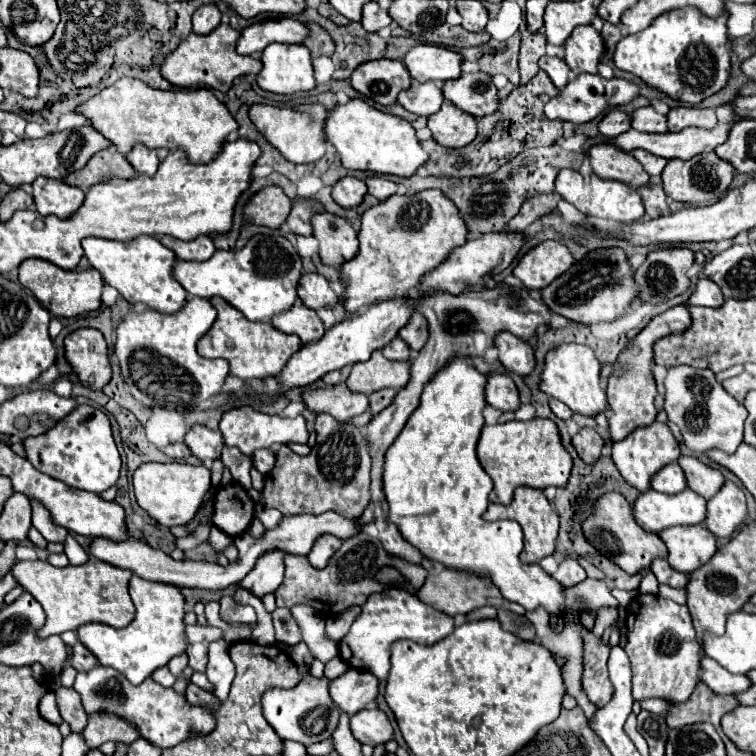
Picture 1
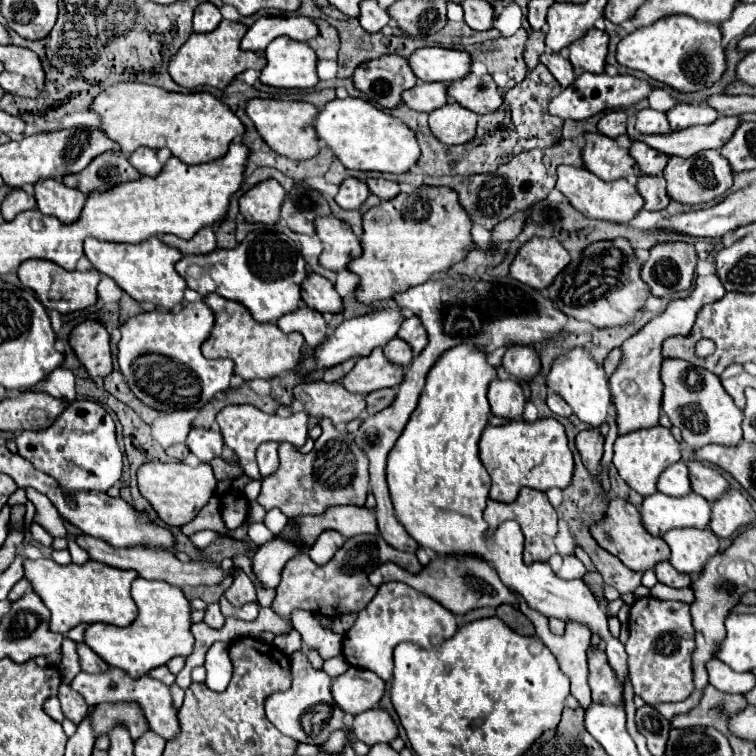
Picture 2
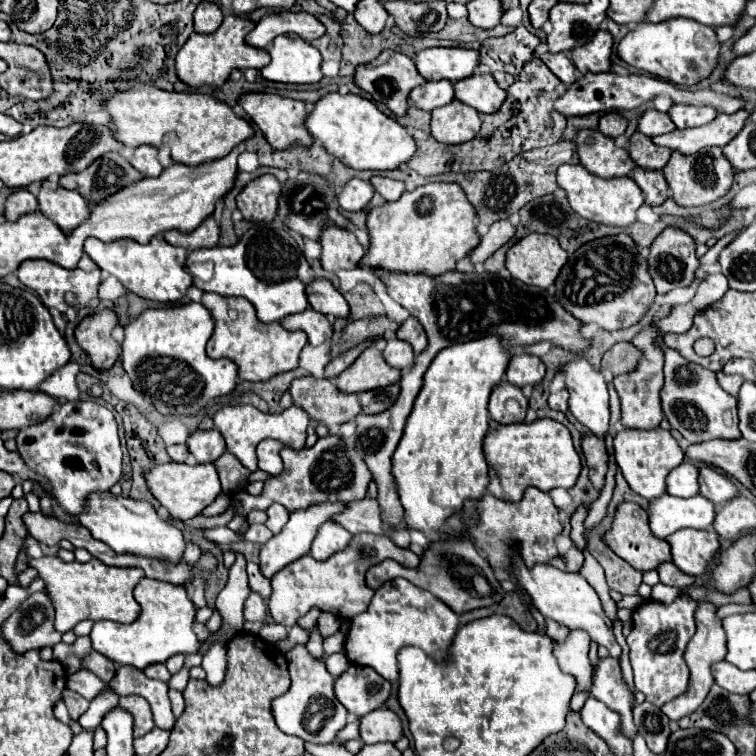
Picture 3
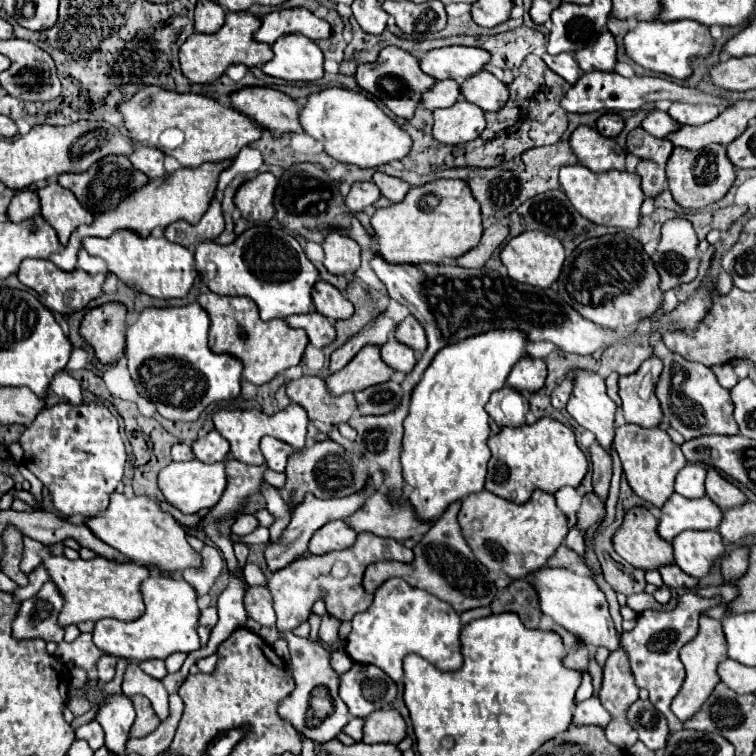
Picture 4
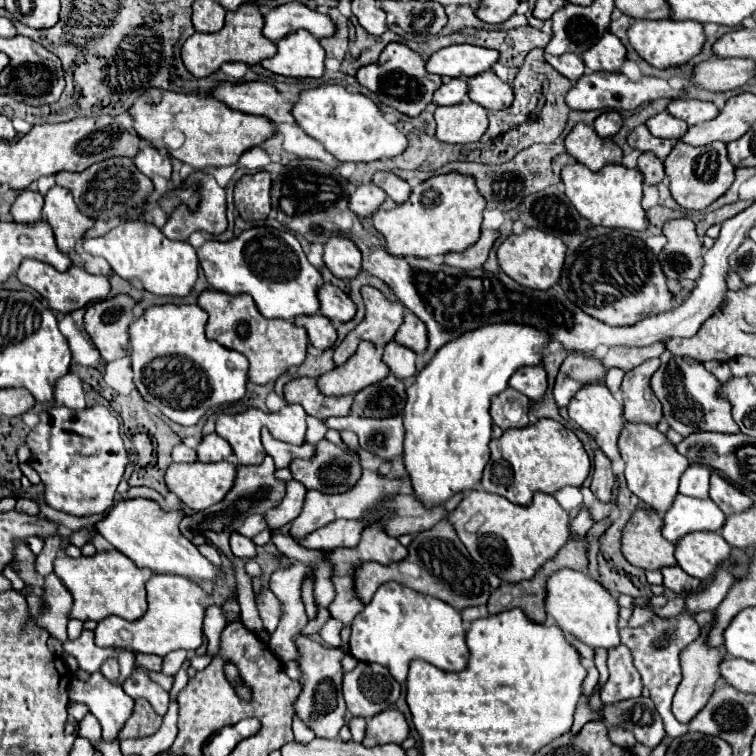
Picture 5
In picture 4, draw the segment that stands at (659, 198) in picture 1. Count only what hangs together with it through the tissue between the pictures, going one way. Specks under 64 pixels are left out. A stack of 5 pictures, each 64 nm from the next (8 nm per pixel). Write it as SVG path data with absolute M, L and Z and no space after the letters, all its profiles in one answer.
M638 162L636 174L640 176L642 182L642 190L648 198L656 198L664 192L666 188L666 174L664 168L660 168L658 164L652 162Z

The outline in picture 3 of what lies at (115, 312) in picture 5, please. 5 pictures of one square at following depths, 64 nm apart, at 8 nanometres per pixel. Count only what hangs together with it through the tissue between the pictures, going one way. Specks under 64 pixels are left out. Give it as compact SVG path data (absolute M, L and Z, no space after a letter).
M102 310L84 318L74 330L78 346L88 354L92 368L110 370L118 360L118 342L112 338L112 328L118 318L112 310Z

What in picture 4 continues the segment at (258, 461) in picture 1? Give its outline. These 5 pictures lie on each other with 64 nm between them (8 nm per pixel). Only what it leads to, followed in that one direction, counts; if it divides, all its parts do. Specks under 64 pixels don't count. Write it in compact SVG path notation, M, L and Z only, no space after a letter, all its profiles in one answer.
M264 436L264 440L260 440L260 450L268 467L275 472L284 472L286 468L286 458L296 452L292 450L288 444L284 444L282 440Z

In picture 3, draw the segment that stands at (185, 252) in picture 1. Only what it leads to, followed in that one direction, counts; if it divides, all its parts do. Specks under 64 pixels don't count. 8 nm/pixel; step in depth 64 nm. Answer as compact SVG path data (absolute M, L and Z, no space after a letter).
M210 216L204 224L200 224L200 228L196 228L188 236L182 236L180 232L164 232L164 240L168 244L172 244L172 246L182 246L188 252L192 252L192 250L198 250L198 248L212 248L212 246L216 246L218 234L220 234L220 228L214 222L214 218Z

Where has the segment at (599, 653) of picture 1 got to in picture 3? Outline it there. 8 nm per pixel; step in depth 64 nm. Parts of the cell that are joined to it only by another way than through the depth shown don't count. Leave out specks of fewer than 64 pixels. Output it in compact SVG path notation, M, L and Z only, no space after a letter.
M598 658L594 666L592 690L590 694L604 702L608 708L622 714L622 732L630 738L636 736L636 727L633 723L632 702L634 696L628 692L628 686L622 680L620 662L612 658Z

